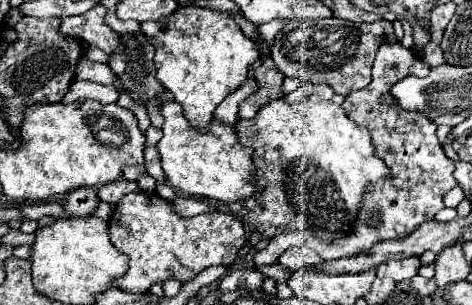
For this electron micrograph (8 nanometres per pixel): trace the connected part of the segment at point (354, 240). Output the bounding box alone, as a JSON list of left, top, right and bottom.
[254,44,456,268]

